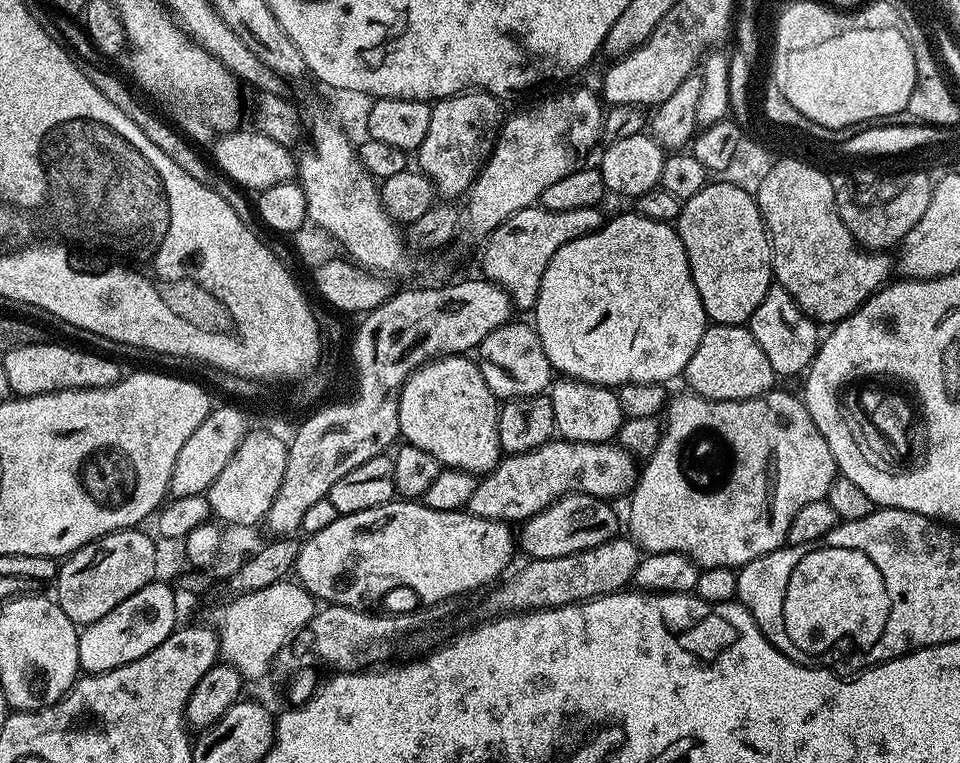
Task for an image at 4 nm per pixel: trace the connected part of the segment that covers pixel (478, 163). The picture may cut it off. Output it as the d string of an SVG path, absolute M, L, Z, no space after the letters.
M483 90L459 92L432 104L430 127L418 149L419 171L432 179L437 193L444 198L463 197L476 180L476 175L491 156L506 112L500 109L501 101Z

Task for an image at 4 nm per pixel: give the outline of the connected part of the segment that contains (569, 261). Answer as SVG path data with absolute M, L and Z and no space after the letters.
M629 210L625 216L605 219L598 231L586 234L582 238L574 238L574 242L566 242L554 258L550 258L550 266L546 266L546 274L542 274L542 286L538 290L534 309L534 327L542 338L542 350L546 350L546 358L550 358L553 369L561 377L570 380L581 380L587 384L600 384L604 388L618 390L624 384L634 382L654 382L664 384L681 375L684 367L690 362L694 350L698 350L698 342L702 342L702 334L710 323L706 310L702 306L702 298L698 298L698 286L694 286L694 278L690 274L690 266L686 258L686 250L680 241L680 235L672 224L654 222L641 216L635 210Z

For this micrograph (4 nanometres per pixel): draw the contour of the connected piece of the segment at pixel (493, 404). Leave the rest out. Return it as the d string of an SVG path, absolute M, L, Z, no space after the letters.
M467 355L442 356L415 368L406 378L398 402L400 436L434 454L445 468L483 474L502 459L498 442L498 397L486 386L480 365Z

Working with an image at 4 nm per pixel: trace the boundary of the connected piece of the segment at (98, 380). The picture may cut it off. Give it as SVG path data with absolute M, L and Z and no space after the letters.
M51 342L23 344L7 349L3 353L2 362L6 366L10 390L16 396L37 396L43 392L61 392L71 388L105 388L117 384L122 375L122 369L108 356Z

